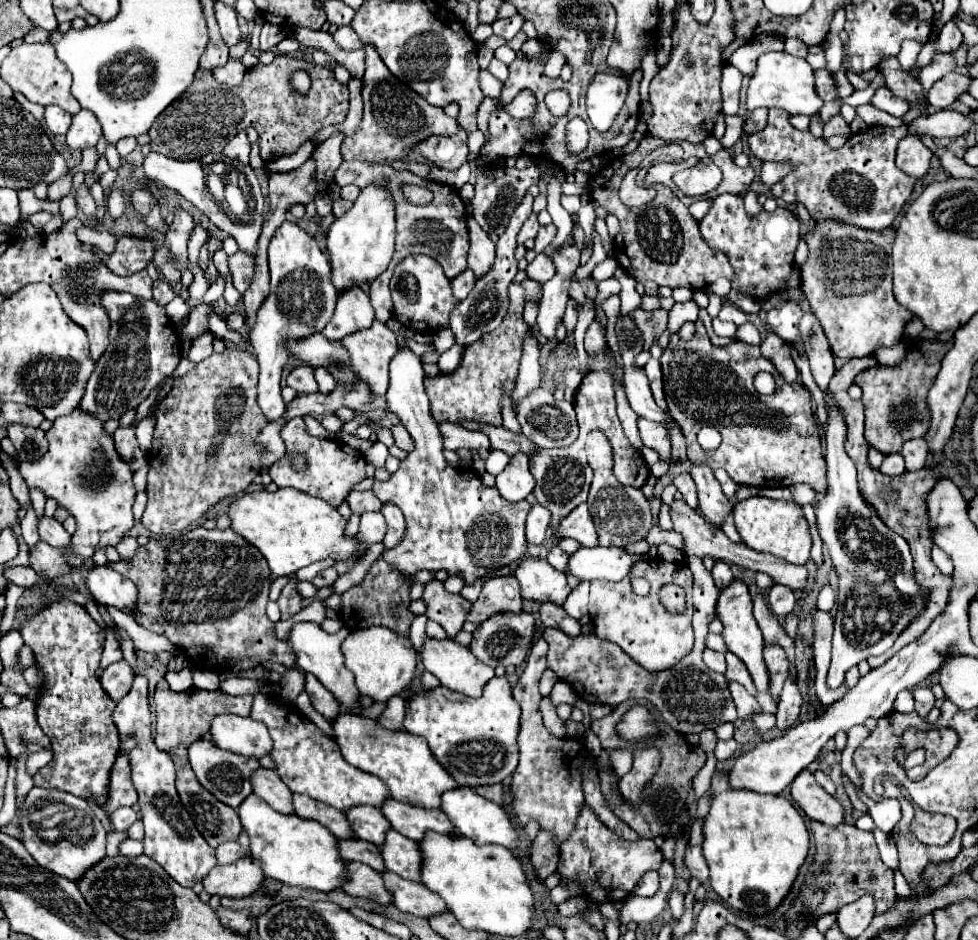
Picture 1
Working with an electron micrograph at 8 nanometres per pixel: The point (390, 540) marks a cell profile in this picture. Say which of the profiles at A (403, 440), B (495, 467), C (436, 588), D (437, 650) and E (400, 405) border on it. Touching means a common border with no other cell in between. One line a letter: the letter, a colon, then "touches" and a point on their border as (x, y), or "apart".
A: apart
B: apart
C: apart
D: apart
E: touches (404, 520)

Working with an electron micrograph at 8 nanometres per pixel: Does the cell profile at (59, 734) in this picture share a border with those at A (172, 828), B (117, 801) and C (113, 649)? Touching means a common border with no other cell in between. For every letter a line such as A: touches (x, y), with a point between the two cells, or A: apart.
A: touches (116, 726)
B: touches (109, 780)
C: touches (102, 648)

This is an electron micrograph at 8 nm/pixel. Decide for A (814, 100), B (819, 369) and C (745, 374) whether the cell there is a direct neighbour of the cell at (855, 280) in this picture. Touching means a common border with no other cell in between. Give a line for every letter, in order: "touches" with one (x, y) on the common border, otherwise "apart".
A: apart
B: touches (824, 332)
C: apart

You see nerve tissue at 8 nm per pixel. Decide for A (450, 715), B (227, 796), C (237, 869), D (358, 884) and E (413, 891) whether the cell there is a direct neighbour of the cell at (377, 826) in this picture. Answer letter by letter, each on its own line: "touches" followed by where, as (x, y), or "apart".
A: apart
B: apart
C: apart
D: apart
E: apart

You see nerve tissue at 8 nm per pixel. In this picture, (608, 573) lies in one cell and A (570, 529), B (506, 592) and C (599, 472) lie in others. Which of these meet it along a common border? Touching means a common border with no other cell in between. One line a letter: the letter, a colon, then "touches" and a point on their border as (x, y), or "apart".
A: touches (589, 546)
B: apart
C: touches (610, 545)

